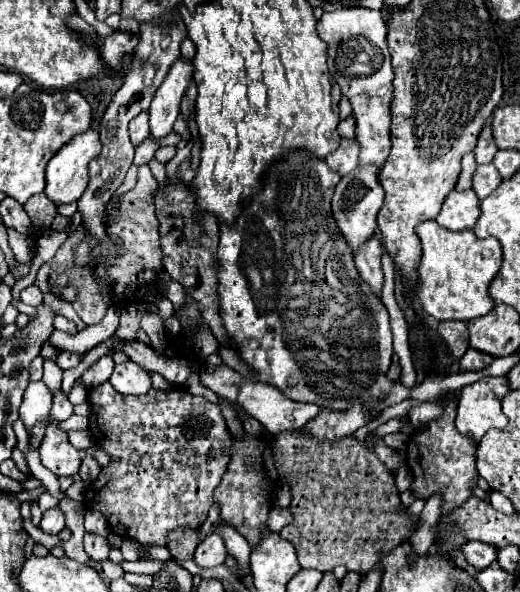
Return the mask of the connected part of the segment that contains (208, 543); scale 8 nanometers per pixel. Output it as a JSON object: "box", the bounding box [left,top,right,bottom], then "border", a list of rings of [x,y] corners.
{"box":[194,532,226,568],"border":[[[212,532],[210,536],[206,536],[206,540],[196,548],[196,554],[194,554],[194,562],[200,568],[220,566],[220,564],[224,564],[224,558],[226,558],[224,540],[216,532]]]}

